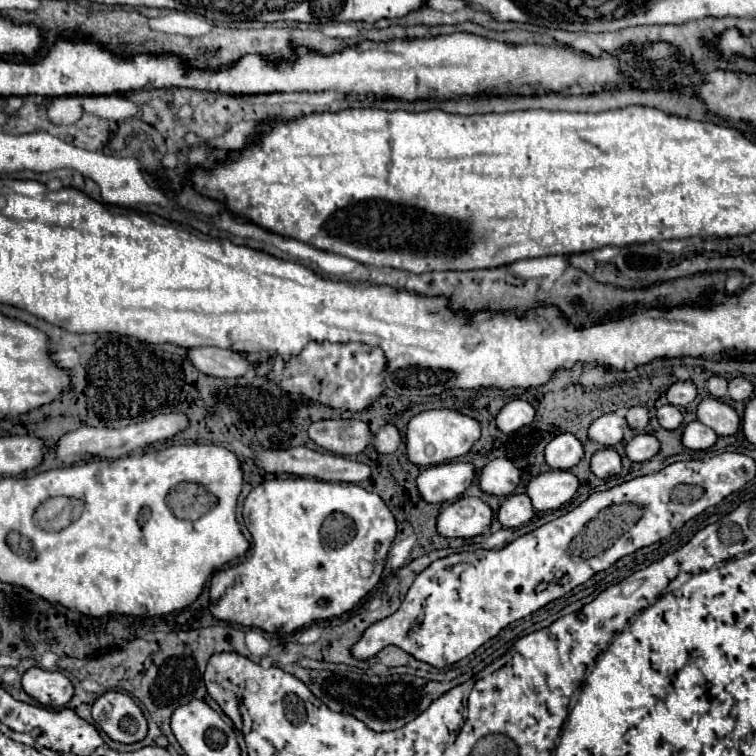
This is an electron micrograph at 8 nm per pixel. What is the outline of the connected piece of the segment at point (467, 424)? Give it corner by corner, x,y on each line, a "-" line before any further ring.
432,409
418,413
410,419
406,427
406,453
410,463
428,467
428,465
440,465
446,461
454,461
462,455
466,455
472,445
480,439
480,425
472,417
460,415
452,409

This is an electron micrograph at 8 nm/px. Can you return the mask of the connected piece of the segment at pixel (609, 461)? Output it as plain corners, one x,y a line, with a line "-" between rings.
602,449
602,451
596,451
596,453
592,455
590,471
592,471
596,477
610,477
610,475
620,473
620,469
622,469
620,455
618,455
614,449

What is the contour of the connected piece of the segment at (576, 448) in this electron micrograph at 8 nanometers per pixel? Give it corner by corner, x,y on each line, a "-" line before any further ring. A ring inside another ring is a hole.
562,433
554,437
544,451
546,465
552,469
572,469
584,455
582,443
572,433

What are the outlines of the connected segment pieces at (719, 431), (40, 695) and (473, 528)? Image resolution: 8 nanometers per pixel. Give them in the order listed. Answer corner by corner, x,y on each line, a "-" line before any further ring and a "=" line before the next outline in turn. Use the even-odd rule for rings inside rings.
712,397
698,405
698,421
714,429
716,435
734,435
740,427
740,417
734,407
=
30,667
22,675
22,689
46,707
64,707
74,695
74,687
62,671
46,671
40,667
=
460,497
436,519
436,531
442,537
476,537
492,521
492,509
476,497

